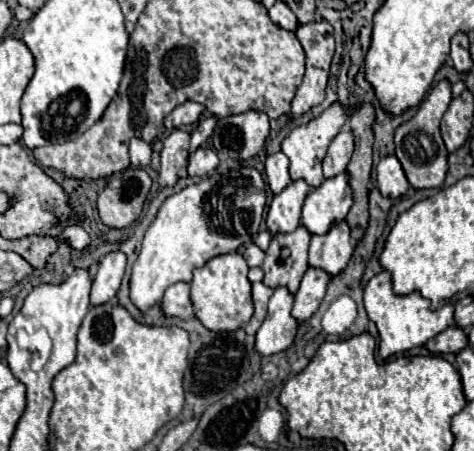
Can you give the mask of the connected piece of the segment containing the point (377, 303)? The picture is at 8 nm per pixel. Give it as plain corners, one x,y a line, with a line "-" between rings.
386,270
376,274
366,284
366,288
364,288
364,308
368,312
368,318
378,326
378,332
380,332
378,352
380,352
382,360
386,360
394,354
406,352
414,346
426,344
432,336
440,334
442,330
446,330
448,326
454,324
454,304
446,304
440,310
430,310
428,300
420,292
398,296
398,294
392,292
392,276

